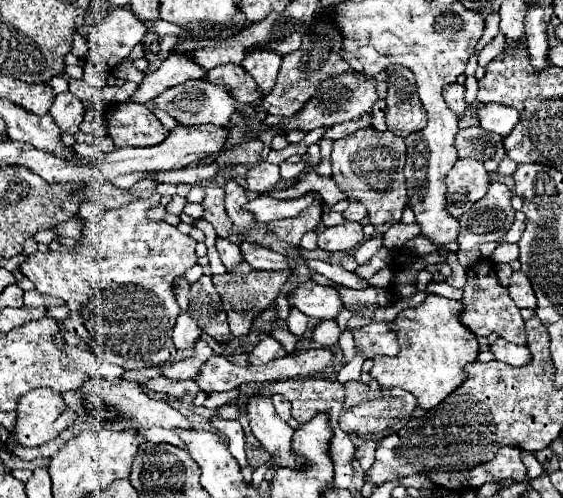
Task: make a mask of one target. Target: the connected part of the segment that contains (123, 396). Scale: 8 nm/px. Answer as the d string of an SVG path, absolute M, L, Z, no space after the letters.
M94 381L86 387L78 389L76 393L70 391L70 395L64 397L68 409L72 409L82 421L86 423L98 423L110 431L136 431L150 443L170 443L180 449L188 449L184 441L176 435L176 429L192 429L192 423L188 417L184 417L180 411L170 407L164 401L156 401L148 397L138 383L132 381L120 381L120 383L108 383L108 381Z

